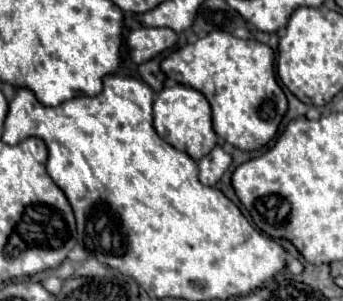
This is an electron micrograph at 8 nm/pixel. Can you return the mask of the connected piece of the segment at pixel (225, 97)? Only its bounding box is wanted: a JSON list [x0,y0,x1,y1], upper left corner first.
[161,31,287,151]

